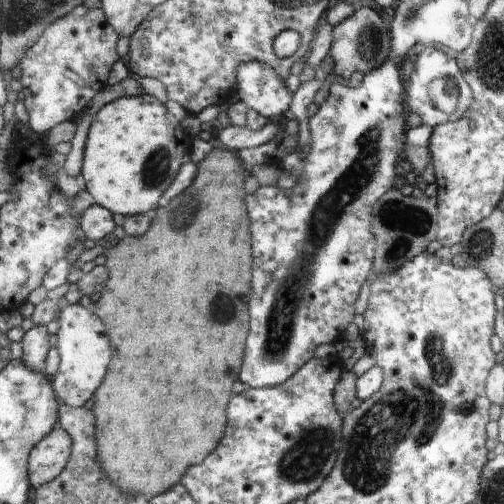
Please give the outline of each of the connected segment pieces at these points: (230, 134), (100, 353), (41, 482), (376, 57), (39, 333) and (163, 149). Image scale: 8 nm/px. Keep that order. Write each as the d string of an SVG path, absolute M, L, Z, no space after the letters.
M268 119L268 122L260 130L250 130L248 126L240 128L240 126L231 124L224 128L219 138L228 149L240 152L270 142L280 130L277 120Z
M69 304L59 317L61 328L57 333L59 351L62 356L60 372L52 379L57 390L57 398L72 408L86 406L102 382L108 376L108 368L112 362L112 346L110 338L106 336L104 322L98 318L94 308L86 308L82 304Z
M58 423L57 427L36 448L30 457L29 469L36 489L50 484L69 467L73 458L74 439Z
M357 7L352 16L332 28L334 39L329 54L334 60L334 72L348 81L354 72L366 74L371 70L373 71L389 58L388 52L392 50L390 48L390 35L384 22L382 22L382 18L374 10Z
M35 324L23 338L24 354L22 358L36 372L46 373L48 355L52 350L50 342L52 342L50 330L44 324Z
M144 94L119 98L99 111L94 116L87 144L82 169L87 190L96 203L109 208L114 214L128 217L148 214L160 206L162 196L168 192L185 166L184 160L192 150L194 138L162 100Z

